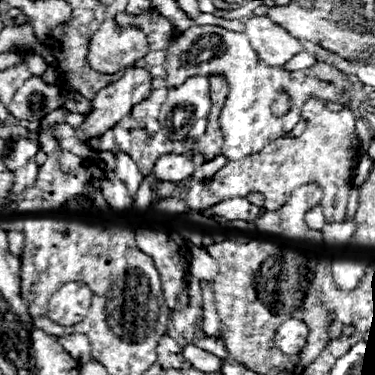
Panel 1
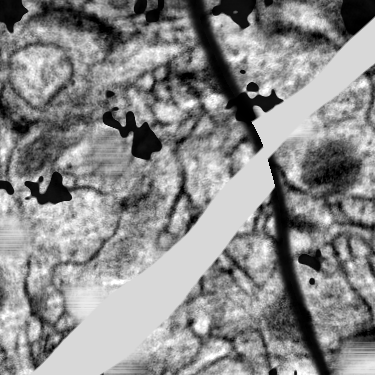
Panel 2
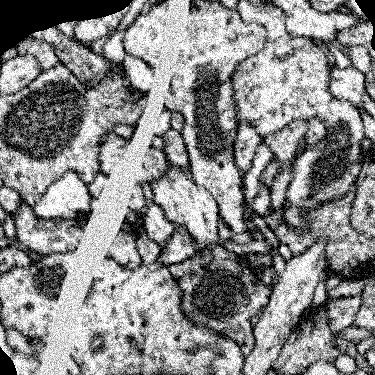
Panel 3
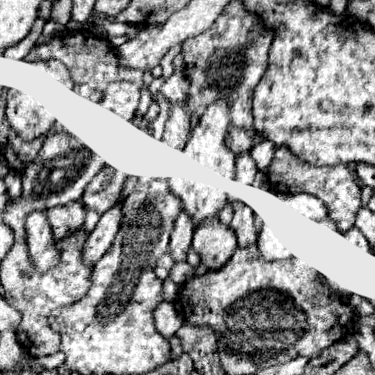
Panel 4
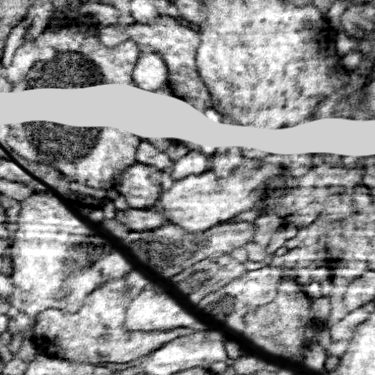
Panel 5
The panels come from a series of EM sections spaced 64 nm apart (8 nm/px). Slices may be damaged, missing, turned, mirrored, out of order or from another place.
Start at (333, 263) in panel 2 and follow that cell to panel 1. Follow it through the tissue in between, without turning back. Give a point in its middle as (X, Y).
(213, 326)

